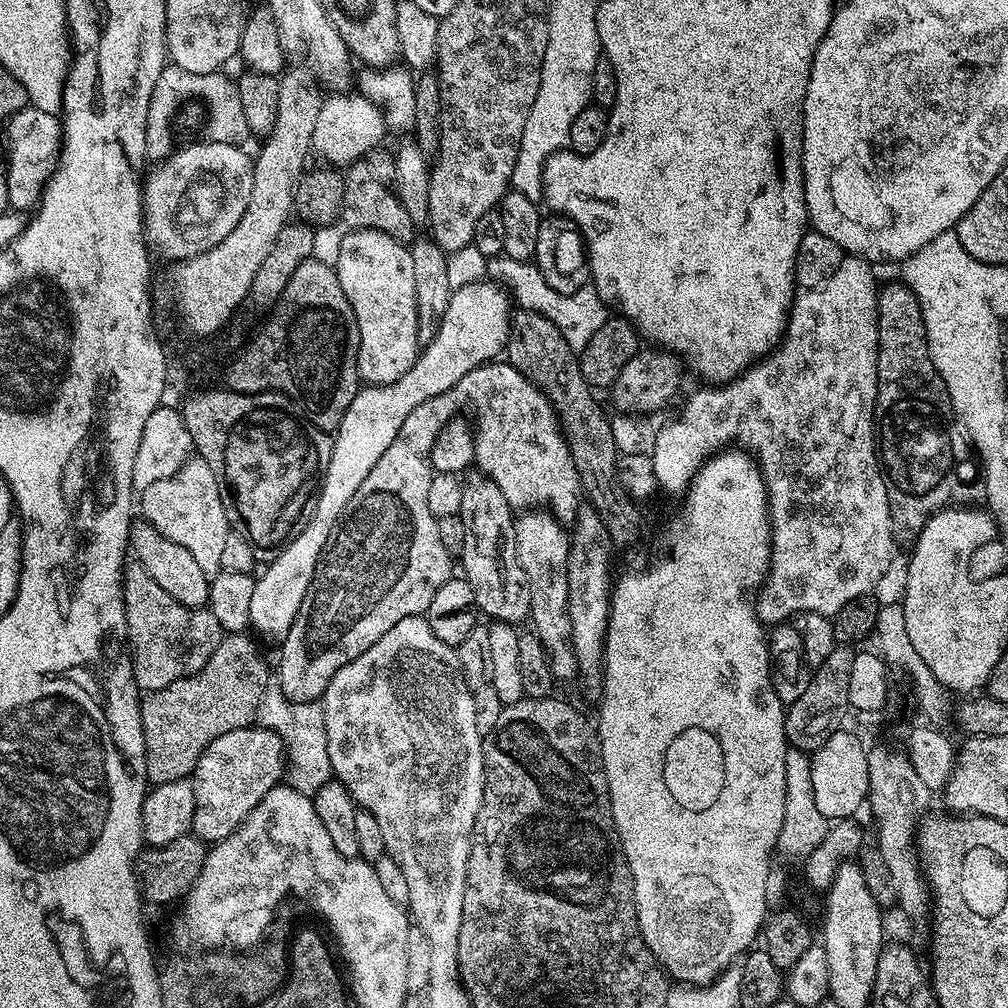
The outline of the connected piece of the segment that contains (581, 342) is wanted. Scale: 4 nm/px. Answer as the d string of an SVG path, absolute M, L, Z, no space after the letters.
M501 254L489 259L487 264L488 272L492 275L489 277L493 281L502 282L509 297L515 303L517 300L520 303L517 305L523 311L537 312L550 322L554 322L554 326L558 326L558 330L562 330L562 338L566 338L566 342L570 342L570 346L578 354L583 351L590 342L590 338L610 317L609 305L605 304L603 298L597 294L595 287L589 286L574 294L558 294L553 288L546 286L546 278L542 278L542 274L534 262L515 260Z

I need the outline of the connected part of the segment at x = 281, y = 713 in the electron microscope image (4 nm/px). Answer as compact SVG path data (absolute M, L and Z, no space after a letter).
M269 687L260 703L258 720L261 725L274 730L284 739L286 753L287 783L299 792L308 794L313 789L321 788L324 781L333 779L334 773L328 759L328 739L326 738L326 718L323 703L294 702L284 695L279 687Z

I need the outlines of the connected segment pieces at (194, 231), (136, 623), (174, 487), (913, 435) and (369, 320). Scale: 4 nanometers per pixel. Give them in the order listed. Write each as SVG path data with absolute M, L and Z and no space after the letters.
M209 139L203 143L173 151L147 173L142 184L145 237L171 262L189 260L218 246L242 222L250 202L253 157L235 144Z
M132 562L124 570L124 609L126 610L126 626L128 627L128 647L132 654L132 669L136 685L141 693L147 694L154 690L162 690L170 686L170 682L178 682L178 678L193 676L210 662L210 654L218 650L222 639L222 629L218 618L209 612L207 607L187 608L182 602L174 602L142 565Z
M189 458L170 478L162 478L162 482L143 488L138 496L138 508L144 511L141 512L143 519L166 534L170 542L178 542L178 546L190 550L202 574L209 578L219 574L222 570L222 549L230 529L214 470L210 470L207 462Z
M897 282L897 284L888 284L879 289L880 297L878 306L878 390L876 391L876 422L878 425L878 455L882 461L882 471L885 480L888 481L888 501L890 502L890 514L892 515L892 535L896 538L897 545L911 546L915 544L920 537L920 532L926 526L926 522L933 514L940 512L944 508L953 506L976 506L985 499L983 479L978 478L978 468L972 465L972 460L968 457L968 448L970 452L970 440L966 435L956 412L950 402L950 394L946 390L944 380L938 374L938 370L932 361L932 355L928 349L928 331L924 325L924 315L920 309L920 303L916 295L908 289L907 284Z
M357 228L345 231L343 234L345 236L340 240L340 249L336 252L334 267L338 282L342 286L342 294L346 294L358 322L360 349L356 355L356 361L360 379L368 386L390 384L402 378L406 370L416 365L416 357L422 351L418 338L418 298L414 282L412 249L407 243L373 228Z

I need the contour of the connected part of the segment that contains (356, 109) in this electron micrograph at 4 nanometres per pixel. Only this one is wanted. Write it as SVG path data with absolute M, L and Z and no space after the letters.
M359 91L338 92L329 95L322 110L318 110L318 123L311 138L312 152L320 155L325 165L347 166L363 161L371 148L381 147L383 136L386 136L383 108L367 100Z

